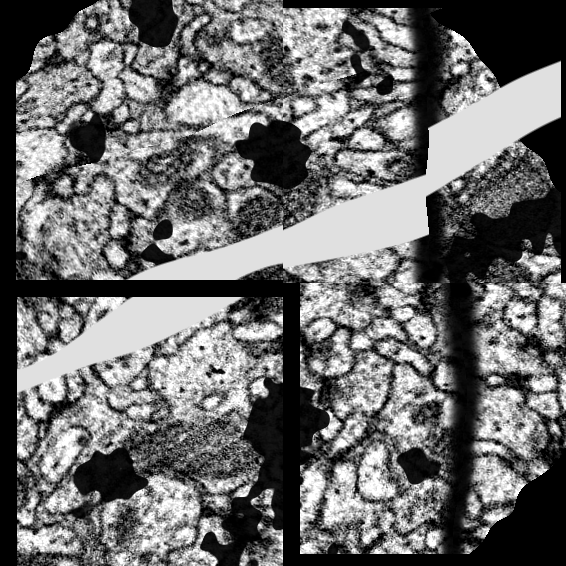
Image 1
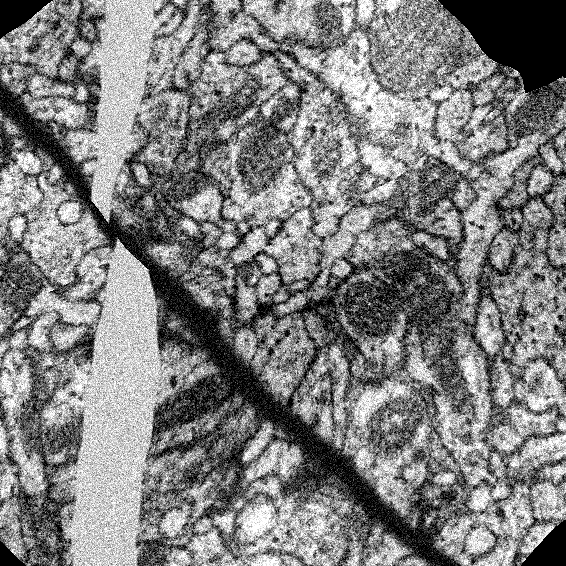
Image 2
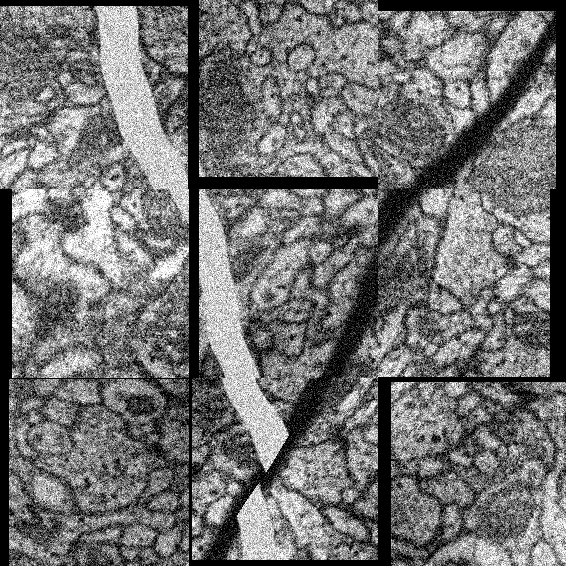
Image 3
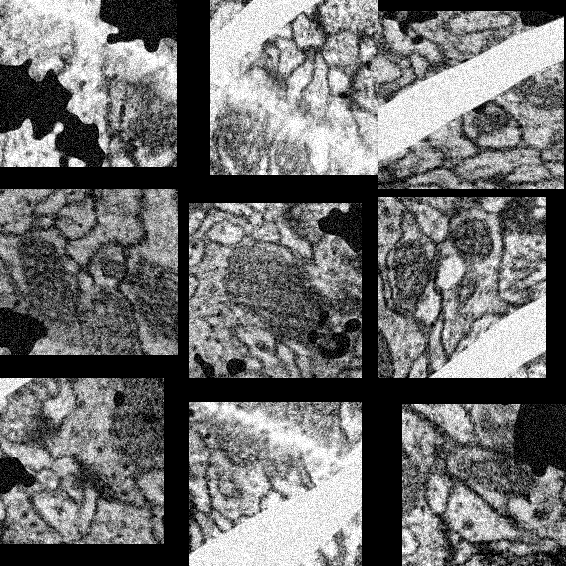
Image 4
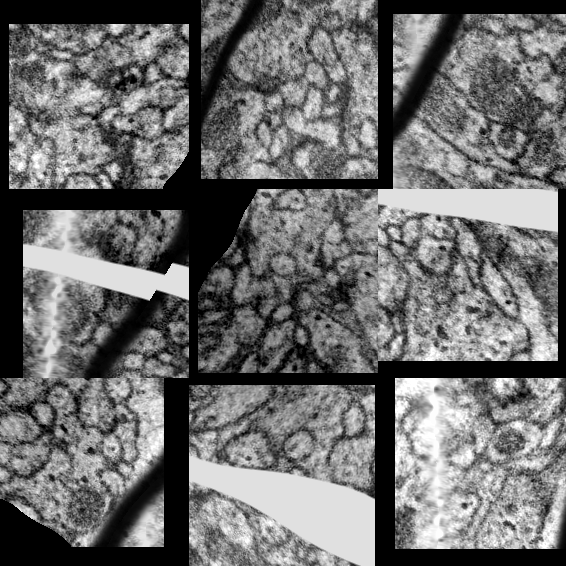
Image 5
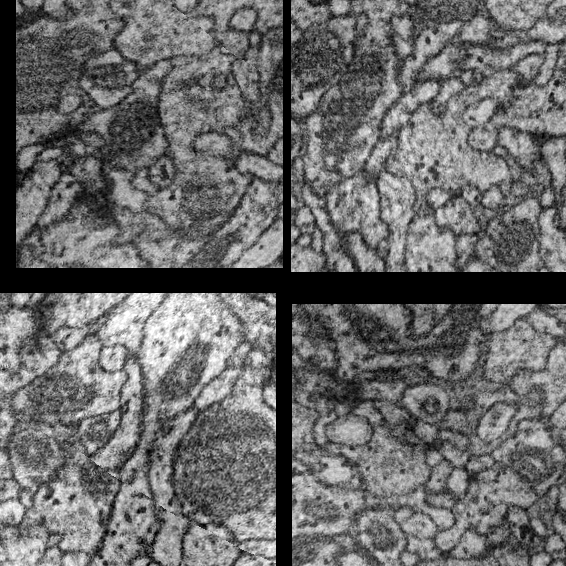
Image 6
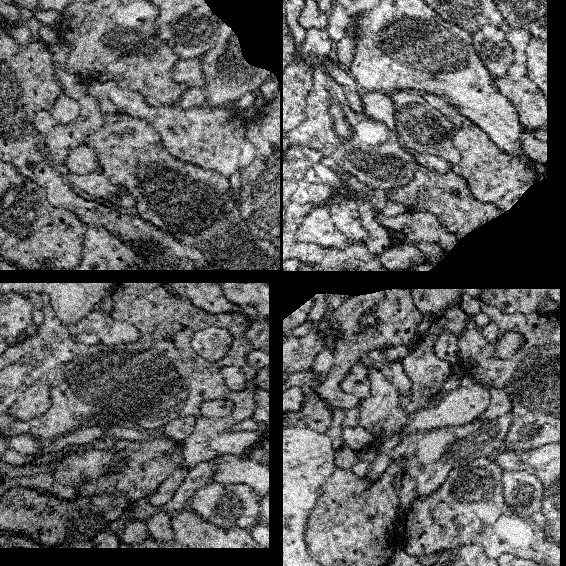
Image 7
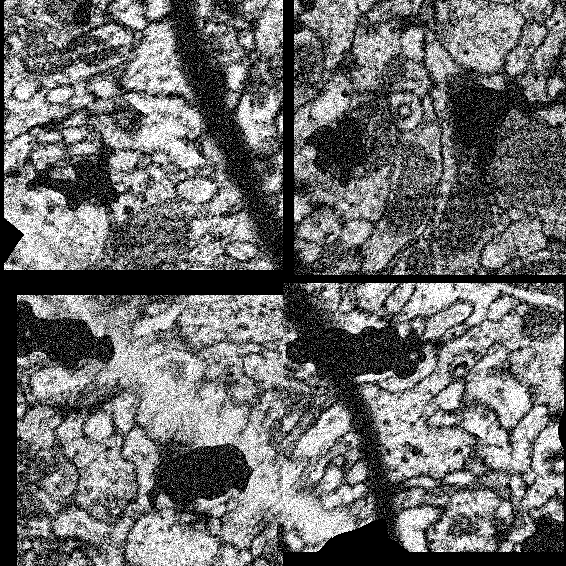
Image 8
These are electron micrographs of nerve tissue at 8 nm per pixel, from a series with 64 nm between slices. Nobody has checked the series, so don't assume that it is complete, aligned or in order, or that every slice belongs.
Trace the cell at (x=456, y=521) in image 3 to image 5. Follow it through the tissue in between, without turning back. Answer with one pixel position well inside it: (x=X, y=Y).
(x=382, y=330)

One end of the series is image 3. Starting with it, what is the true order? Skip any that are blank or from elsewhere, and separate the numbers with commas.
3, 6, 2, 5, 8, 1, 4, 7

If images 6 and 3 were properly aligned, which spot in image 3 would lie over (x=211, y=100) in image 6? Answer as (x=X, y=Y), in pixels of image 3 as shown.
(x=235, y=108)

